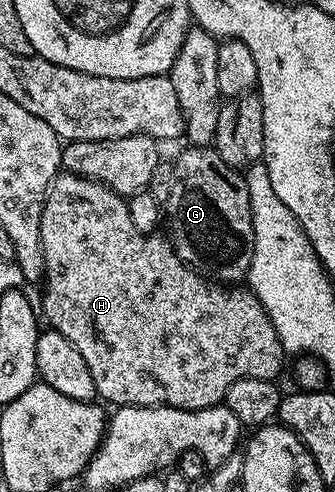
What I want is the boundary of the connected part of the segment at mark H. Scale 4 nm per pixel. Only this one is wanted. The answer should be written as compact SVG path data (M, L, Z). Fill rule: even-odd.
M65 170L59 171L46 192L46 201L40 214L40 242L44 250L46 271L46 293L42 296L42 304L40 300L41 315L45 323L46 320L50 323L47 325L53 331L64 334L64 338L68 338L68 342L72 342L72 346L80 350L80 358L84 358L88 370L92 373L95 393L99 397L103 396L101 399L107 405L127 408L180 408L183 412L201 412L204 407L223 403L228 386L232 386L232 382L240 382L240 378L264 378L273 381L279 379L284 359L282 343L276 334L276 326L272 326L264 306L254 297L249 287L223 286L221 283L211 282L201 272L183 264L174 250L173 243L165 235L136 230L136 225L132 223L129 203L123 197L117 196L108 186Z

